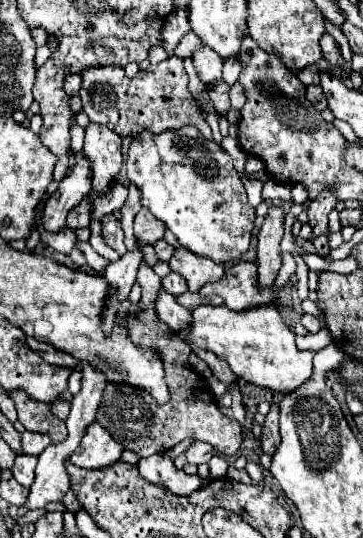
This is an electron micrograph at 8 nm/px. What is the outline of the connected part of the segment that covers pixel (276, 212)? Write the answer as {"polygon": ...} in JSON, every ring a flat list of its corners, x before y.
{"polygon":[[270,206,258,234,258,280,260,286,272,286,282,266,280,240,284,234,284,208]]}

